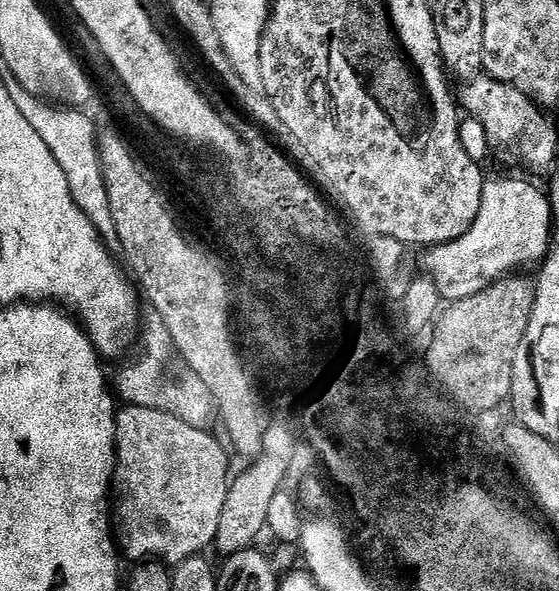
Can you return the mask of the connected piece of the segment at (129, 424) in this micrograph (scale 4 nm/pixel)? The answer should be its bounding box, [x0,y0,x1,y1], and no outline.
[111,406,231,566]

